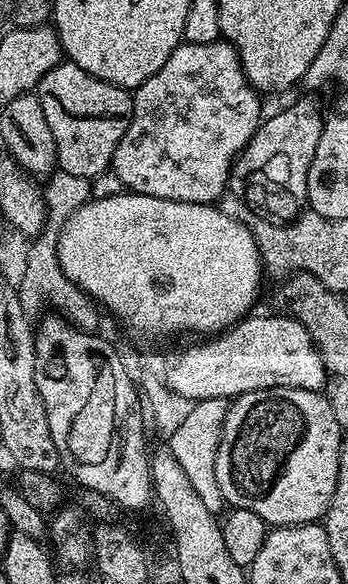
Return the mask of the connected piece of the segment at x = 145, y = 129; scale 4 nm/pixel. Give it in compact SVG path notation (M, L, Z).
M182 42L167 57L163 69L132 92L133 119L123 133L123 141L113 154L111 172L126 192L147 197L163 197L167 201L216 204L226 194L229 173L238 155L253 140L263 122L262 96L253 90L243 73L237 50L229 43Z

